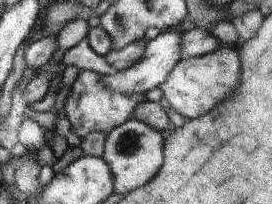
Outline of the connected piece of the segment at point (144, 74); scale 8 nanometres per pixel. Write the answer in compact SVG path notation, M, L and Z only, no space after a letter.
M175 30L156 32L149 38L146 51L144 51L144 55L140 56L136 65L123 69L116 75L105 75L103 78L110 91L116 91L116 94L148 93L168 79L168 75L172 73L176 63L183 57L181 33Z

